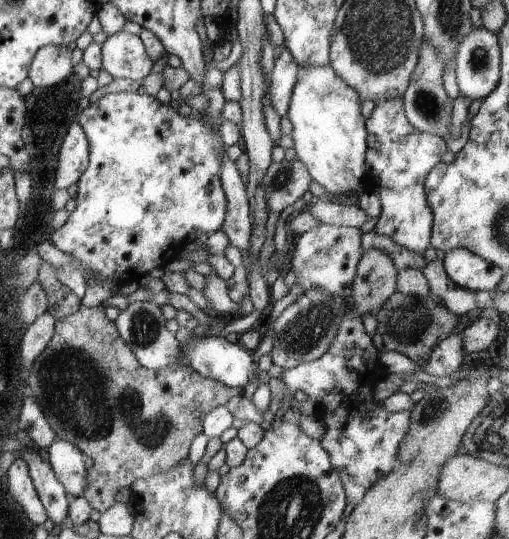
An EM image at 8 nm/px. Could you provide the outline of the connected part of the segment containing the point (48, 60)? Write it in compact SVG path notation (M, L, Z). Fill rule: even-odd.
M50 44L41 47L31 61L28 77L37 88L53 88L73 74L72 51Z

